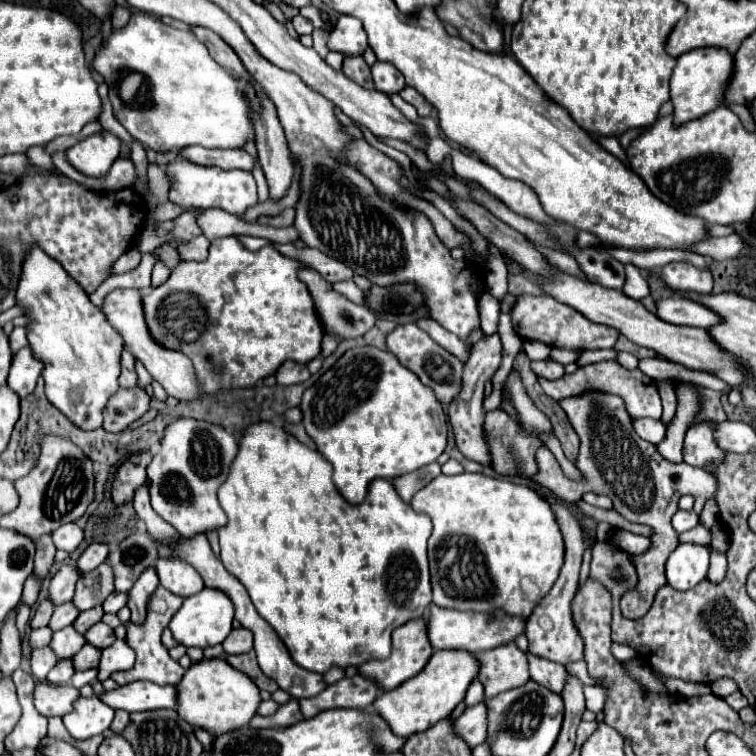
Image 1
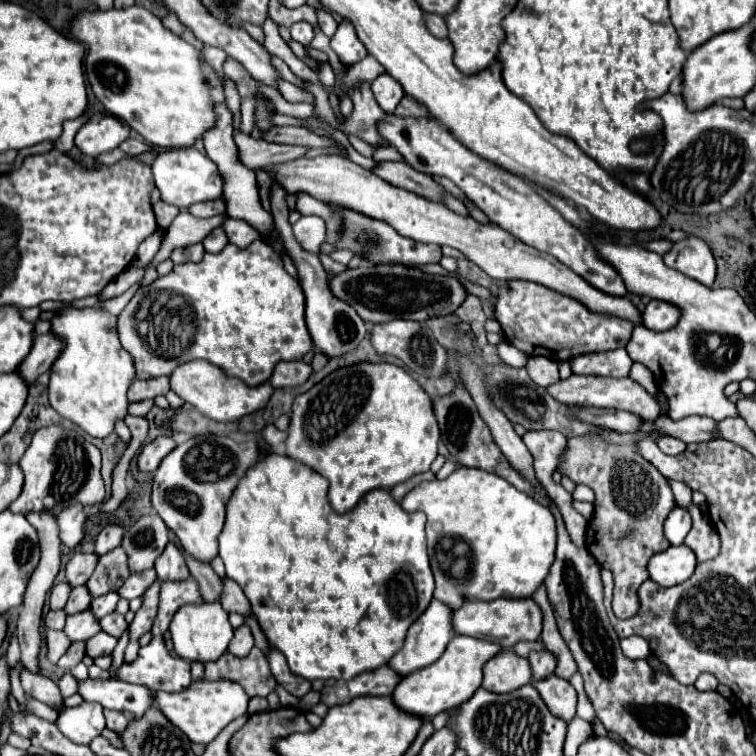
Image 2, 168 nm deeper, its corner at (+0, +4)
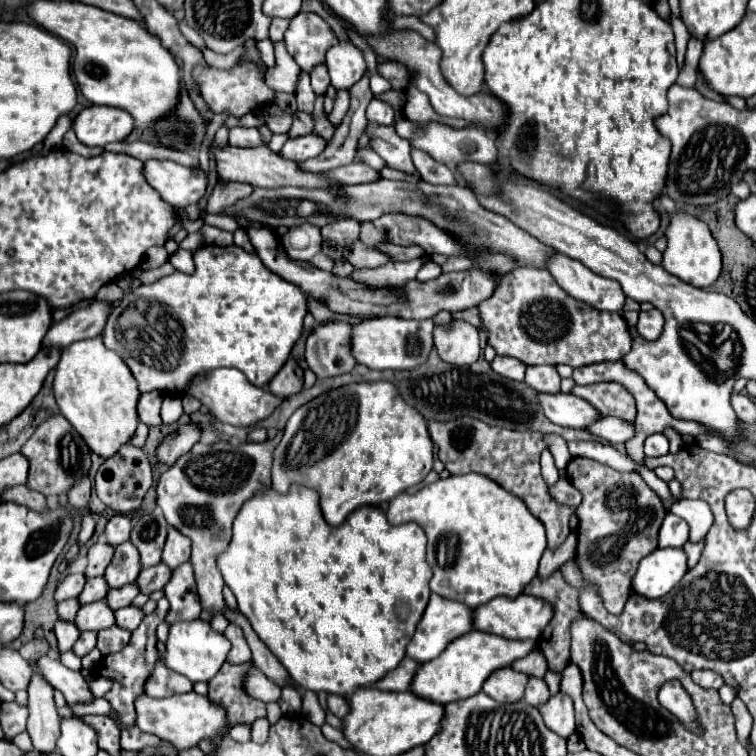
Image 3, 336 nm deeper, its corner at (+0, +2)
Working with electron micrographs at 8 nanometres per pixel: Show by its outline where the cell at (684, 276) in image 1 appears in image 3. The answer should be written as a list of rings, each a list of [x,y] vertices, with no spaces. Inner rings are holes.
[[[665,193],[661,194],[658,202],[659,212],[670,212],[670,226],[666,230],[668,248],[664,252],[662,266],[670,274],[678,276],[684,282],[690,282],[690,284],[694,284],[698,288],[708,288],[710,284],[716,282],[716,278],[720,276],[720,270],[722,270],[722,256],[720,256],[720,250],[716,246],[716,240],[712,238],[708,226],[702,220],[698,220],[698,218],[694,218],[690,214],[676,212],[674,202]]]

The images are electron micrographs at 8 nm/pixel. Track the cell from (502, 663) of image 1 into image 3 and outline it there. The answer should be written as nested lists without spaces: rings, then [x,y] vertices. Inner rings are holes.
[[[506,666],[506,668],[494,670],[486,678],[482,690],[496,702],[516,702],[524,696],[526,682],[528,682],[528,676],[524,672],[516,672],[512,666]]]

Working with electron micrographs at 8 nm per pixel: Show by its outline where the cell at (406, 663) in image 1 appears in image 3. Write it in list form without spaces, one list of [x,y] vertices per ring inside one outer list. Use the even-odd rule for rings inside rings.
[[[432,594],[430,602],[428,602],[428,608],[426,608],[418,628],[416,628],[416,634],[406,648],[406,656],[416,660],[418,664],[430,662],[430,660],[438,658],[452,640],[456,640],[458,636],[462,636],[470,630],[472,630],[472,610],[466,608],[466,604],[458,604],[454,600],[446,600],[438,594]]]

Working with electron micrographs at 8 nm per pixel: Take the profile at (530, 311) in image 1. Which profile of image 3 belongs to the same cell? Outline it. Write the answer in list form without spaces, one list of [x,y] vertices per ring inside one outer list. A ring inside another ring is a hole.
[[[518,266],[512,272],[504,274],[490,298],[478,304],[482,324],[488,328],[488,344],[496,348],[502,356],[518,358],[524,364],[570,364],[572,368],[588,366],[604,360],[620,360],[630,352],[632,336],[628,332],[626,320],[618,312],[598,312],[580,300],[574,300],[568,292],[562,292],[558,282],[550,276],[548,270]]]

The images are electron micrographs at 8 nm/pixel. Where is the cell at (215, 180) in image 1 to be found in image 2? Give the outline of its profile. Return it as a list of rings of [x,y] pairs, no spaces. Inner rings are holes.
[[[186,148],[186,150],[162,150],[154,162],[152,162],[152,174],[156,174],[156,188],[160,190],[160,198],[168,204],[174,204],[178,208],[188,208],[196,202],[206,202],[206,200],[216,200],[222,198],[222,178],[218,178],[218,168],[206,154],[202,154],[196,148]]]

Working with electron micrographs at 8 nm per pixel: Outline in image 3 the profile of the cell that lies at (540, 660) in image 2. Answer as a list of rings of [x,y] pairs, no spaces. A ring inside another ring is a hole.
[[[530,676],[528,680],[528,686],[526,686],[526,694],[524,694],[524,700],[532,706],[538,706],[542,702],[546,702],[550,698],[550,692],[544,684],[544,678],[536,678],[536,676]]]

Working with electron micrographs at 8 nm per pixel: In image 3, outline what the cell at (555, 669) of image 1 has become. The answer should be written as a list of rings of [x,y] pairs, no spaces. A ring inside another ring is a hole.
[[[558,692],[554,696],[550,696],[550,700],[546,700],[546,704],[542,704],[542,708],[538,708],[544,724],[556,732],[562,738],[568,738],[574,730],[574,702],[570,700],[570,696],[566,696],[564,692]]]

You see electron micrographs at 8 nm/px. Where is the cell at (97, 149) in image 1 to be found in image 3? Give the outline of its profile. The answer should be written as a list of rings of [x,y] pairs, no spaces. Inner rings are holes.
[[[88,106],[76,120],[72,130],[78,140],[86,146],[106,146],[110,142],[122,142],[132,132],[134,120],[130,114],[118,108],[106,106]]]

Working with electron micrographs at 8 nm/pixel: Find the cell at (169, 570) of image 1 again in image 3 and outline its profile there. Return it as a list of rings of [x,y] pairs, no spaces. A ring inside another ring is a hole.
[[[170,528],[168,538],[166,538],[166,546],[162,552],[162,562],[174,570],[188,560],[190,560],[190,540],[186,536],[182,536],[178,530]]]

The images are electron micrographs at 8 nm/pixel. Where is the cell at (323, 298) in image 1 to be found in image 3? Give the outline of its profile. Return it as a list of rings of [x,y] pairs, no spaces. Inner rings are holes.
[[[322,322],[310,332],[306,340],[306,362],[318,378],[338,376],[354,368],[350,332],[352,324],[348,322]]]

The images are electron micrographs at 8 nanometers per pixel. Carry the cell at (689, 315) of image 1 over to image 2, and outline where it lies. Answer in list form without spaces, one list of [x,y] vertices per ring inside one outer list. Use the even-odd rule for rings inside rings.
[[[650,300],[650,304],[642,312],[644,326],[654,332],[670,330],[678,322],[678,318],[680,318],[678,308],[670,306],[668,302],[662,302],[662,300]]]

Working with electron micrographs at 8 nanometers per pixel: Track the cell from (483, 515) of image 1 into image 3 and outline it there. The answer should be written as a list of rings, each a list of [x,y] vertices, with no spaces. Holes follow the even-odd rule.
[[[460,474],[448,476],[434,484],[424,486],[416,494],[400,494],[388,504],[390,524],[418,522],[428,536],[428,564],[434,572],[430,580],[430,590],[442,598],[456,600],[468,608],[490,602],[496,596],[518,596],[534,580],[538,572],[540,558],[546,550],[546,528],[538,524],[538,518],[518,500],[518,496],[506,492],[500,484],[494,484],[482,474]]]

